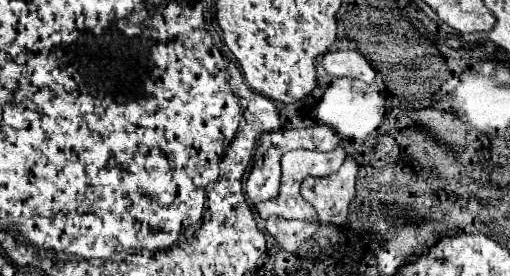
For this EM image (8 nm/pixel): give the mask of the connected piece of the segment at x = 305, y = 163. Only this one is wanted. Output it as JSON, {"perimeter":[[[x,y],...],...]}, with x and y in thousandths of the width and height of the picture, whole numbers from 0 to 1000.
{"perimeter":[[[659,533],[643,554],[627,547],[565,547],[553,569],[553,663],[545,714],[588,714],[588,656],[600,634],[631,641],[639,620],[659,620],[678,576],[678,547]]]}

